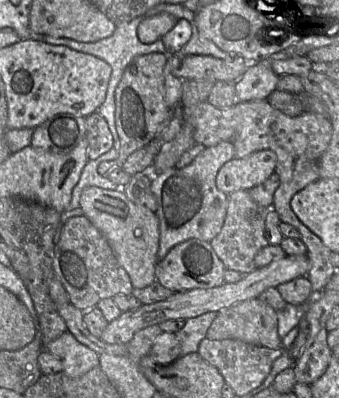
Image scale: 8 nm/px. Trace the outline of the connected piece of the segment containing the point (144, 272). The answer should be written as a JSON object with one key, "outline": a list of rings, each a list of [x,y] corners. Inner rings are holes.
{"outline":[[[87,187],[82,191],[79,208],[83,216],[105,237],[118,264],[126,271],[135,289],[156,282],[159,222],[154,212],[136,206],[122,189],[103,190],[97,187]]]}

